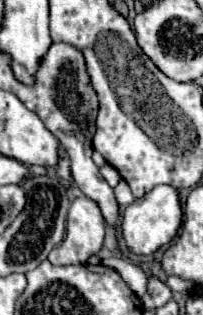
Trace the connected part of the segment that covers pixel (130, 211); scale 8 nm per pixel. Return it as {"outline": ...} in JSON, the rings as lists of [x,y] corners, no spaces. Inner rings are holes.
{"outline":[[[161,184],[143,198],[137,198],[131,206],[127,206],[121,228],[129,250],[133,250],[135,254],[153,254],[157,248],[169,244],[177,236],[181,222],[183,222],[183,210],[179,202],[179,192],[173,186]]]}

